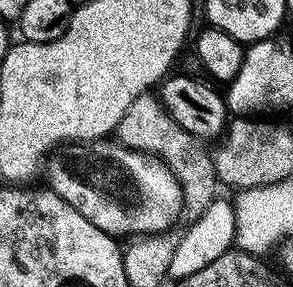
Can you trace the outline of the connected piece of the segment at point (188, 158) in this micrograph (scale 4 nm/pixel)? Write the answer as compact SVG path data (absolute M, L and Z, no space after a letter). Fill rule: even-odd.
M146 93L131 101L131 109L123 113L115 132L116 142L122 143L130 151L143 151L150 157L156 157L173 173L183 196L183 215L192 221L205 212L218 194L219 184L213 168L213 156L207 150L206 144L183 129L165 111L160 98L156 94Z

